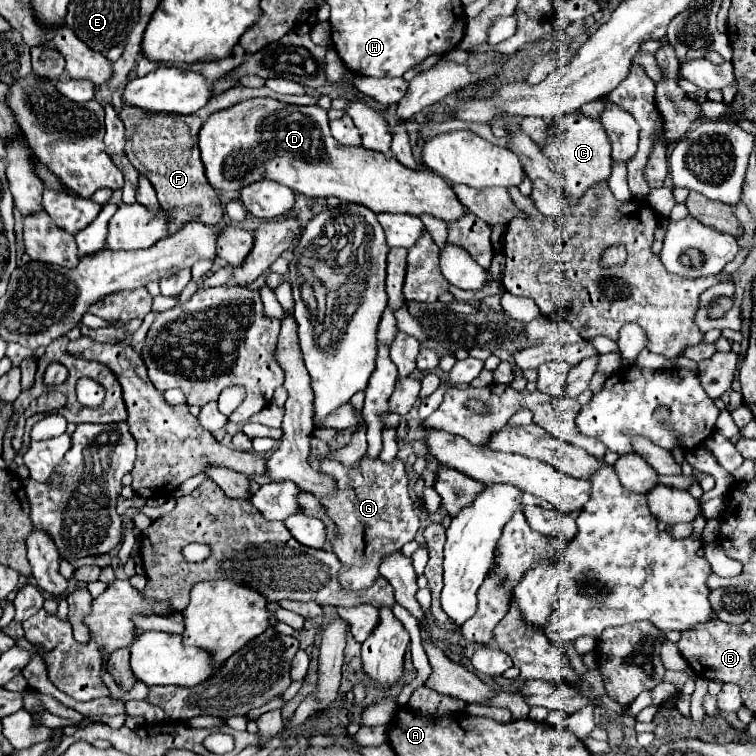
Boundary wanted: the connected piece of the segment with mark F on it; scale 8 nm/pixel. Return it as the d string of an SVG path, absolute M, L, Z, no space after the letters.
M124 107L120 119L126 127L126 155L130 163L150 179L160 205L172 211L170 233L178 231L188 221L202 221L208 225L220 223L222 205L216 205L220 203L220 197L206 179L204 163L198 151L198 129L202 121L194 115L158 115L136 111L134 107Z

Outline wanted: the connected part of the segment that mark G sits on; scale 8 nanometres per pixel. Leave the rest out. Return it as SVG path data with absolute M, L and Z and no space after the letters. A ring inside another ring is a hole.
M364 457L358 467L348 469L336 461L322 459L320 473L332 475L338 483L338 493L320 501L338 525L338 537L332 539L332 551L344 565L340 571L340 583L344 589L352 591L370 587L378 575L380 559L386 553L402 549L404 543L414 539L420 527L408 495L408 475L404 471L404 463L400 459L382 463L380 459L372 461Z

